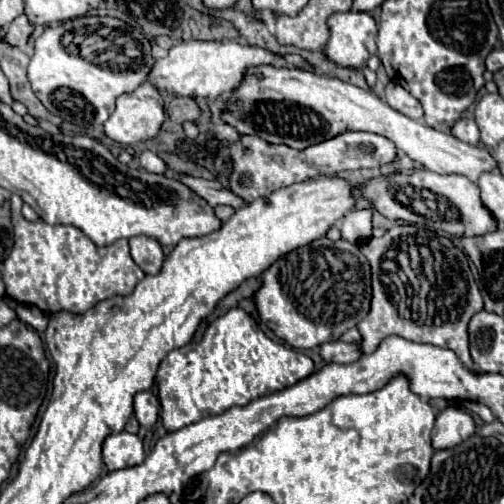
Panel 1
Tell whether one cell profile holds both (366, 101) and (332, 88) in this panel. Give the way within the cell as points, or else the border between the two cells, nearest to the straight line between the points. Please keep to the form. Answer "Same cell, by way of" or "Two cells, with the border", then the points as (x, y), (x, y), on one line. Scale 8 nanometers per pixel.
Same cell, by way of (349, 94)

